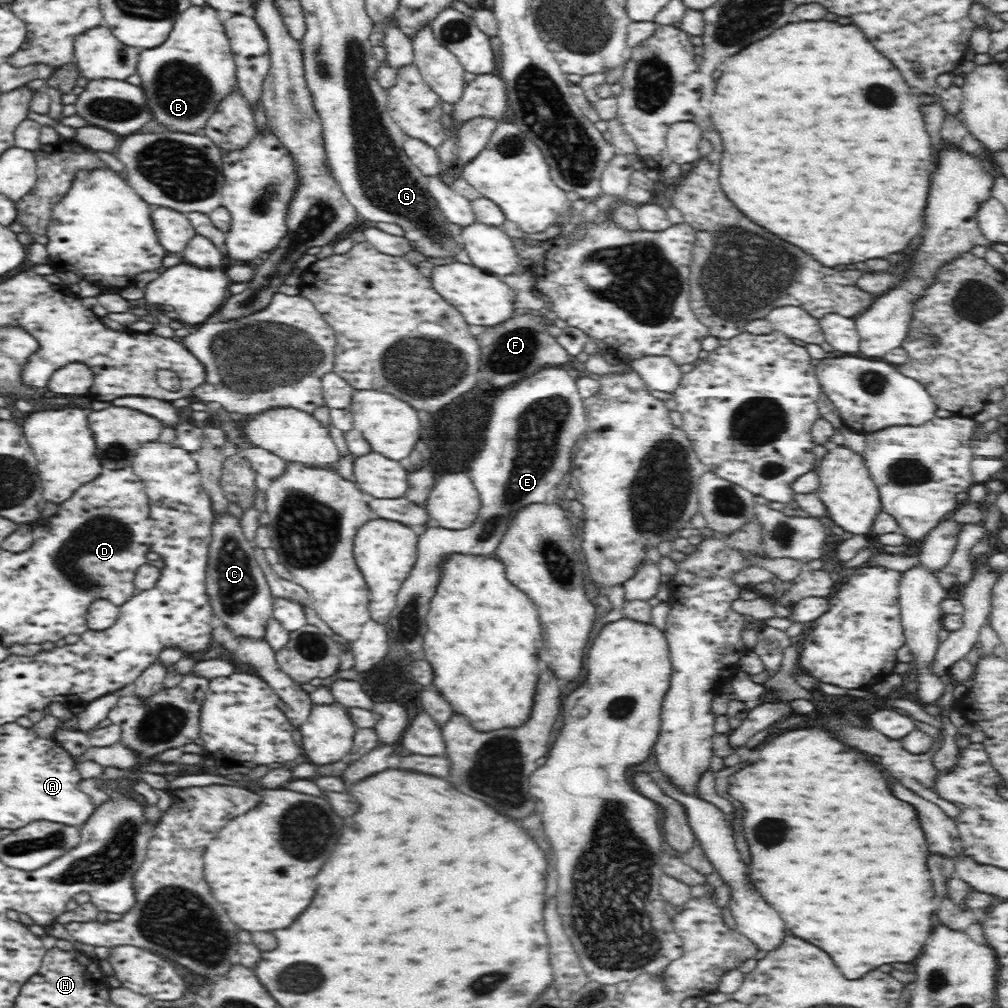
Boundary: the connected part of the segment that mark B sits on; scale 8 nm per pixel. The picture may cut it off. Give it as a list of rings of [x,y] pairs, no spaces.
[[[191,4],[175,18],[173,29],[160,46],[140,49],[136,74],[141,78],[140,88],[144,91],[152,120],[164,126],[165,130],[190,134],[204,128],[220,101],[238,90],[236,70],[225,25],[218,19],[216,9]]]

